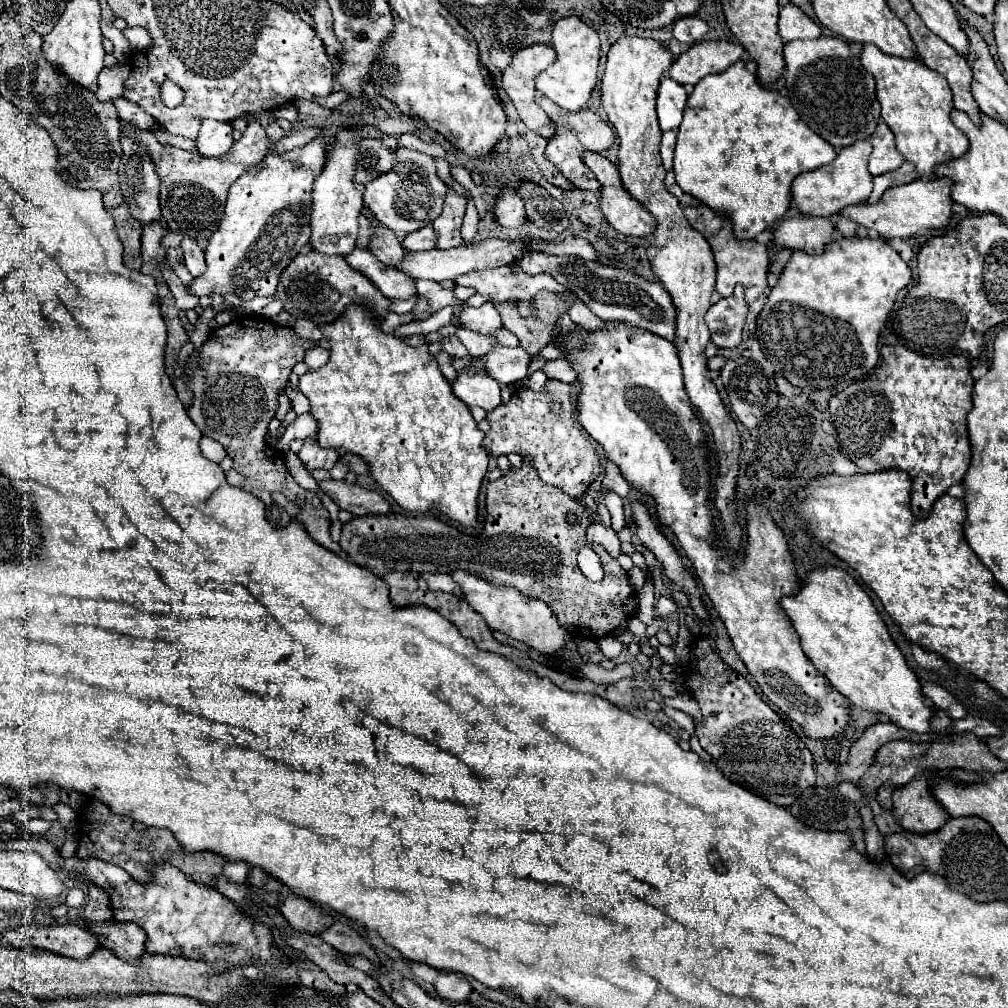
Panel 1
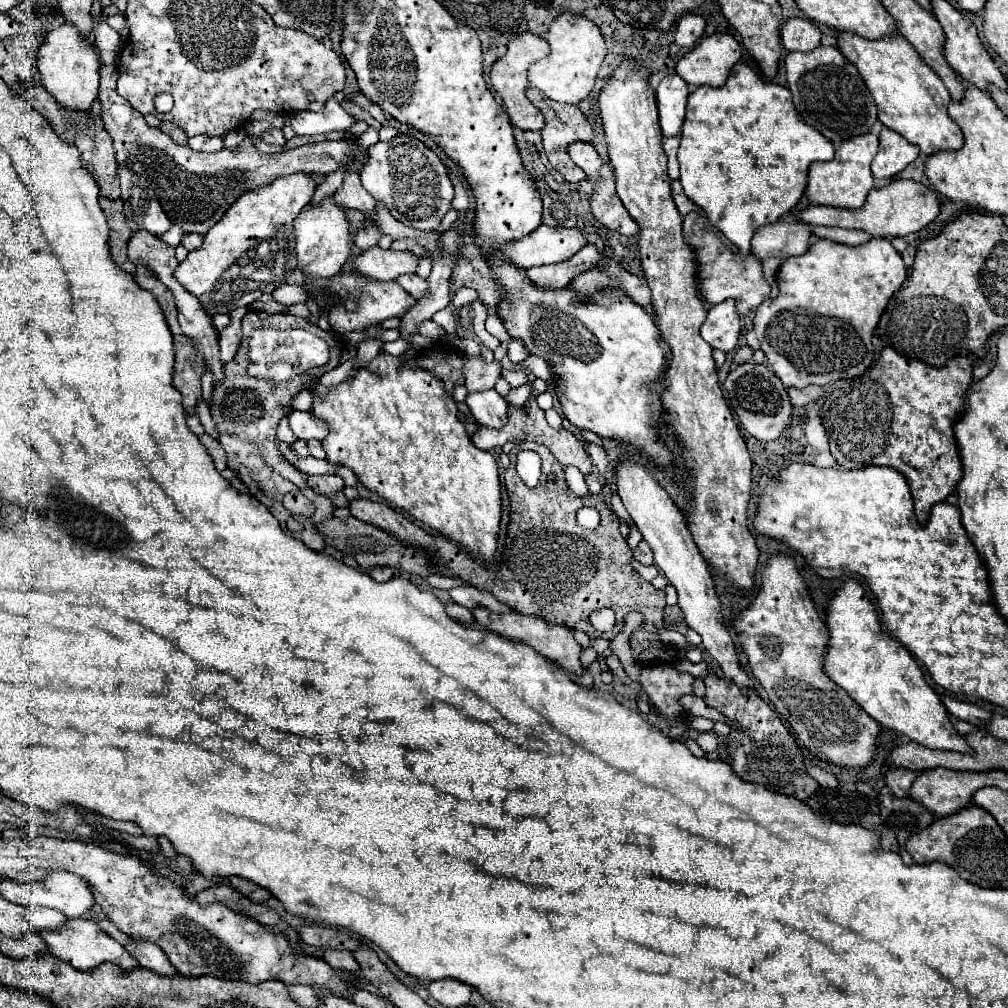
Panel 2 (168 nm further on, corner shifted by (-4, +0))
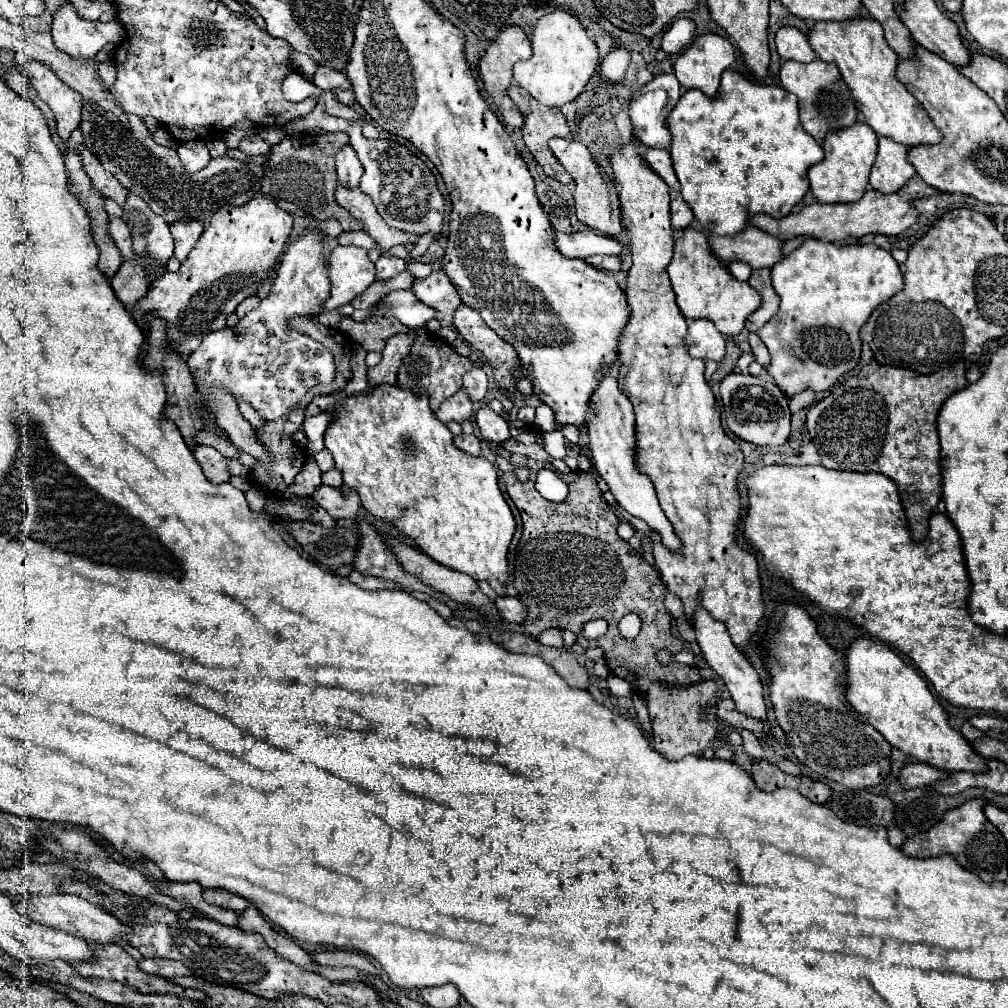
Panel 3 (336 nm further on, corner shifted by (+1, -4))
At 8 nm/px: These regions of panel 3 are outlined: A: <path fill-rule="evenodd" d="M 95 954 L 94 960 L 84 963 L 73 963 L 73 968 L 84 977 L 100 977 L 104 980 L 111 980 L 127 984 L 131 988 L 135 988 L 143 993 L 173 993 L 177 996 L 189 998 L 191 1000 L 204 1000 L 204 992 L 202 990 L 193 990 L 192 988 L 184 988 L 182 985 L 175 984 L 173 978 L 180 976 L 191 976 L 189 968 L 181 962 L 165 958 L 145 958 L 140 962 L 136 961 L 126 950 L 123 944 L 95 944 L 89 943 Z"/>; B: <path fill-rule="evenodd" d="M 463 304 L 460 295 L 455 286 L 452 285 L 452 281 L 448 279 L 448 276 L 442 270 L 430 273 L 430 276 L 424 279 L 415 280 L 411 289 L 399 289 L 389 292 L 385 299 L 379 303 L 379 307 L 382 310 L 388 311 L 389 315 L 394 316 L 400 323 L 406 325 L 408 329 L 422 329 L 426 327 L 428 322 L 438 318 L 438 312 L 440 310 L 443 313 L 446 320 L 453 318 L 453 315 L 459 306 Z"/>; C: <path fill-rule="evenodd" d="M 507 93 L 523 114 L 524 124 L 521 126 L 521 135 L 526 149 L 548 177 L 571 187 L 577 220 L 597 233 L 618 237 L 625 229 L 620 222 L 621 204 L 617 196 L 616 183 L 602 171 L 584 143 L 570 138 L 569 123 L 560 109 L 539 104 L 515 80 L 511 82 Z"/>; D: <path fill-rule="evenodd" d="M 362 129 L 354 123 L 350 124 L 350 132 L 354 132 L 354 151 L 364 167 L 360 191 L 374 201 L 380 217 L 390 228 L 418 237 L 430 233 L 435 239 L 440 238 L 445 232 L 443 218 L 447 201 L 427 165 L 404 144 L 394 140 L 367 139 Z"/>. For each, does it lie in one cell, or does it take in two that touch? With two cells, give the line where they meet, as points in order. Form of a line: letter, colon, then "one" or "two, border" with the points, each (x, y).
A: two, border (139, 962), (138, 966), (147, 973), (172, 979)
B: two, border (411, 289), (418, 299), (436, 309)
C: two, border (569, 138), (567, 136), (554, 136), (547, 143), (547, 147), (571, 178), (571, 186)
D: one

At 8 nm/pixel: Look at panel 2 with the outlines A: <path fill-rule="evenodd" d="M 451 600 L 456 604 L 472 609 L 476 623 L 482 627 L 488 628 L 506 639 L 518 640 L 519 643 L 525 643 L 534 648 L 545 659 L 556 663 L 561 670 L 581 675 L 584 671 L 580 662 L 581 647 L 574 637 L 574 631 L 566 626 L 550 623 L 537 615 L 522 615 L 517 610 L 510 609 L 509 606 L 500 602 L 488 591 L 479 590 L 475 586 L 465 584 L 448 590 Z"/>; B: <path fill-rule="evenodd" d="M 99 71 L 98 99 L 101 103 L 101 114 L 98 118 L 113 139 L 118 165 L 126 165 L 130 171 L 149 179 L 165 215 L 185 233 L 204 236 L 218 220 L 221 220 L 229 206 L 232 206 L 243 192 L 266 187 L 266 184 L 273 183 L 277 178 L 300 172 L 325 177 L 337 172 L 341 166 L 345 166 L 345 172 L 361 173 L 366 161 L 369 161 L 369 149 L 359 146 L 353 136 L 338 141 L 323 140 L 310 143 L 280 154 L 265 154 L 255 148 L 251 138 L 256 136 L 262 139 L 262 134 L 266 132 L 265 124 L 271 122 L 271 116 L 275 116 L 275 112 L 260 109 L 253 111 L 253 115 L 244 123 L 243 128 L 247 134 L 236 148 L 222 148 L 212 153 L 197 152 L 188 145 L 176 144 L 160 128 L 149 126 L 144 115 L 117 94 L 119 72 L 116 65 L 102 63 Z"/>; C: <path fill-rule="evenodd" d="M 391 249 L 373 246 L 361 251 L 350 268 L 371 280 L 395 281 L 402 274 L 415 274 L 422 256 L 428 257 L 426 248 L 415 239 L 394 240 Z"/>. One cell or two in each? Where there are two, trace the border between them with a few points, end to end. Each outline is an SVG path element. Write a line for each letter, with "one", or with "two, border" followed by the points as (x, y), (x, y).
A: two, border (472, 609), (475, 606), (483, 606), (493, 612), (510, 610)
B: one
C: two, border (391, 249), (411, 251), (419, 257)

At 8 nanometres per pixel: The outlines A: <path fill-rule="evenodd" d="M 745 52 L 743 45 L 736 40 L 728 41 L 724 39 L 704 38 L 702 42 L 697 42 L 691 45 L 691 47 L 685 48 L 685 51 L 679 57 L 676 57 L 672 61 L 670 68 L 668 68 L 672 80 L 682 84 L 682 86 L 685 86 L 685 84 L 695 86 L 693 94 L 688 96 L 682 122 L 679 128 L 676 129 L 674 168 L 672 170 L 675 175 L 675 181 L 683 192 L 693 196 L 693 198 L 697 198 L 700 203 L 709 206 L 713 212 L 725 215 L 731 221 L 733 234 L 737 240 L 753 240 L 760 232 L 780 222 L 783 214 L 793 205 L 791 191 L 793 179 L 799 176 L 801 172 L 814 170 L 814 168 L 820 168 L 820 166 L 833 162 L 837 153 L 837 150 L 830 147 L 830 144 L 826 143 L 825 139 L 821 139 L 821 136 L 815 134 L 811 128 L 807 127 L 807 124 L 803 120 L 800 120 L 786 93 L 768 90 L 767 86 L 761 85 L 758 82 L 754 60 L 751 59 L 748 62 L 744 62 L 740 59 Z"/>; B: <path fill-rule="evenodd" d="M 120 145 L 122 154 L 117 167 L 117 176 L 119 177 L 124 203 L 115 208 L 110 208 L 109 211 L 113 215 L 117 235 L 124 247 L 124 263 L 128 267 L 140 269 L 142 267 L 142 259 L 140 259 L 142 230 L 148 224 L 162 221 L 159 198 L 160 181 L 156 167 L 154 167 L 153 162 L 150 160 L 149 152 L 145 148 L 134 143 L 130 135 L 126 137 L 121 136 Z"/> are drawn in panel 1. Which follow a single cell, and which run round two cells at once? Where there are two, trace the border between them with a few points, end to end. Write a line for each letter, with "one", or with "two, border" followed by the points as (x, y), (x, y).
A: two, border (740, 59), (734, 61), (718, 73), (705, 75), (694, 85)
B: two, border (124, 203), (127, 205), (129, 214), (143, 227)

